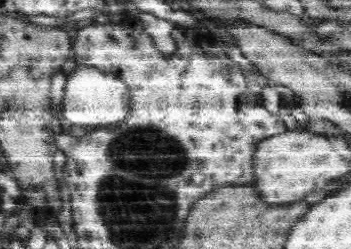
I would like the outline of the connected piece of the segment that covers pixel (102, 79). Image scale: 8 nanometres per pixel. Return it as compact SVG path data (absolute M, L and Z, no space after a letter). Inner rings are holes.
M76 62L74 71L66 74L64 87L64 117L76 125L108 125L120 121L130 111L130 89L128 84L116 73L104 71L96 65ZM104 113L104 119L100 119Z

